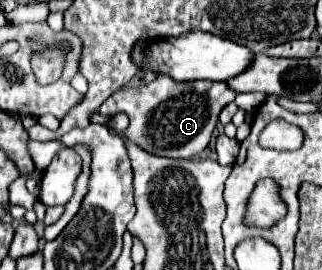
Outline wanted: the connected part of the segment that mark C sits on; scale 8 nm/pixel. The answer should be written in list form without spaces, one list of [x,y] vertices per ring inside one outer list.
[[[156,76],[154,82],[144,84],[140,88],[136,88],[134,92],[116,92],[112,94],[100,108],[102,114],[116,114],[116,112],[126,112],[130,118],[130,126],[128,130],[122,134],[126,136],[132,144],[144,148],[150,154],[156,156],[166,156],[166,158],[192,158],[196,154],[200,154],[214,132],[214,126],[218,122],[218,116],[222,112],[222,108],[226,104],[230,104],[236,98],[238,92],[232,92],[232,88],[228,88],[226,82],[206,82],[206,80],[196,80],[196,82],[176,82],[170,76]]]

